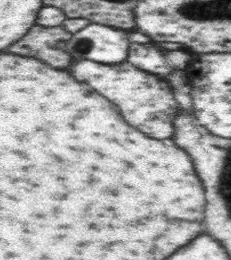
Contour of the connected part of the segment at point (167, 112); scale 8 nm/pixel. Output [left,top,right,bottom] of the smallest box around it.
[70,60,180,139]

